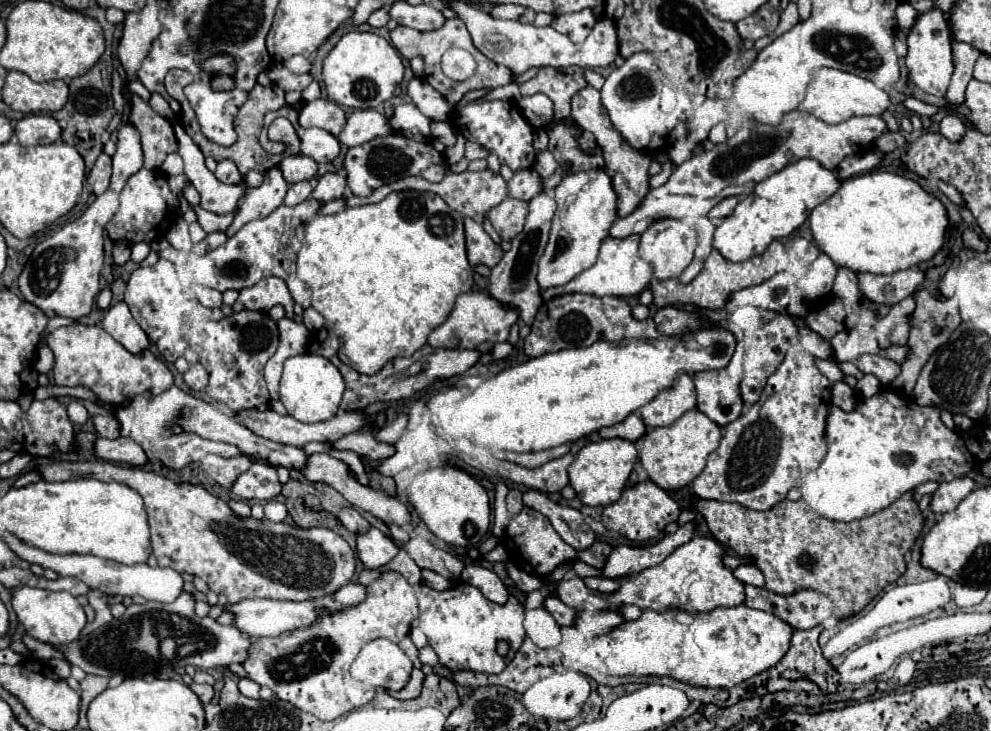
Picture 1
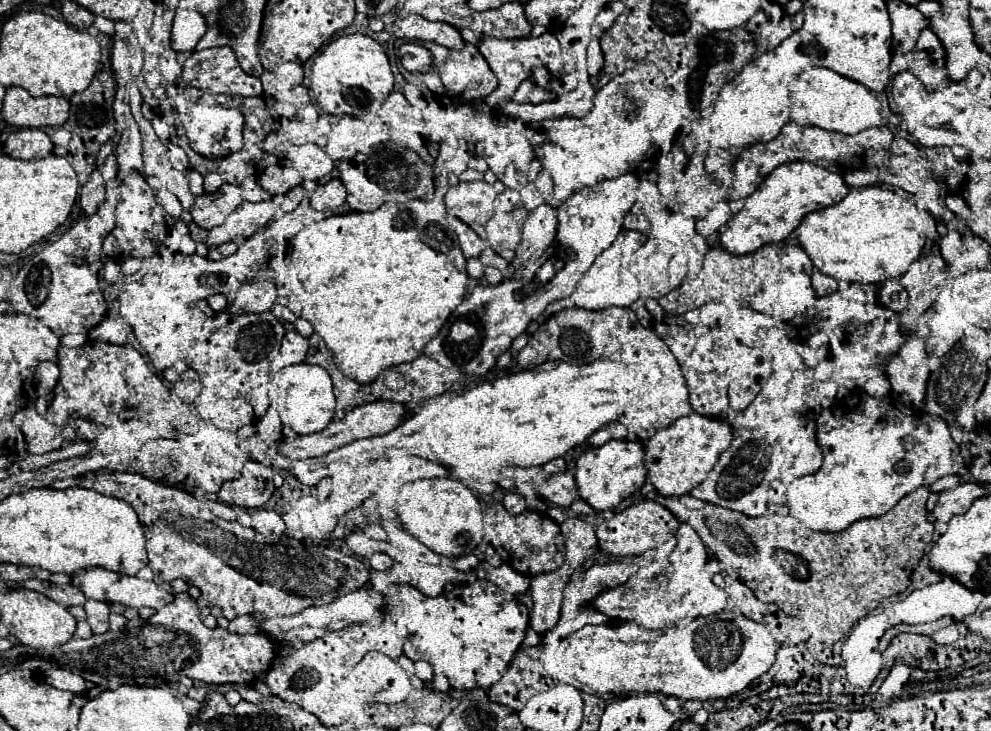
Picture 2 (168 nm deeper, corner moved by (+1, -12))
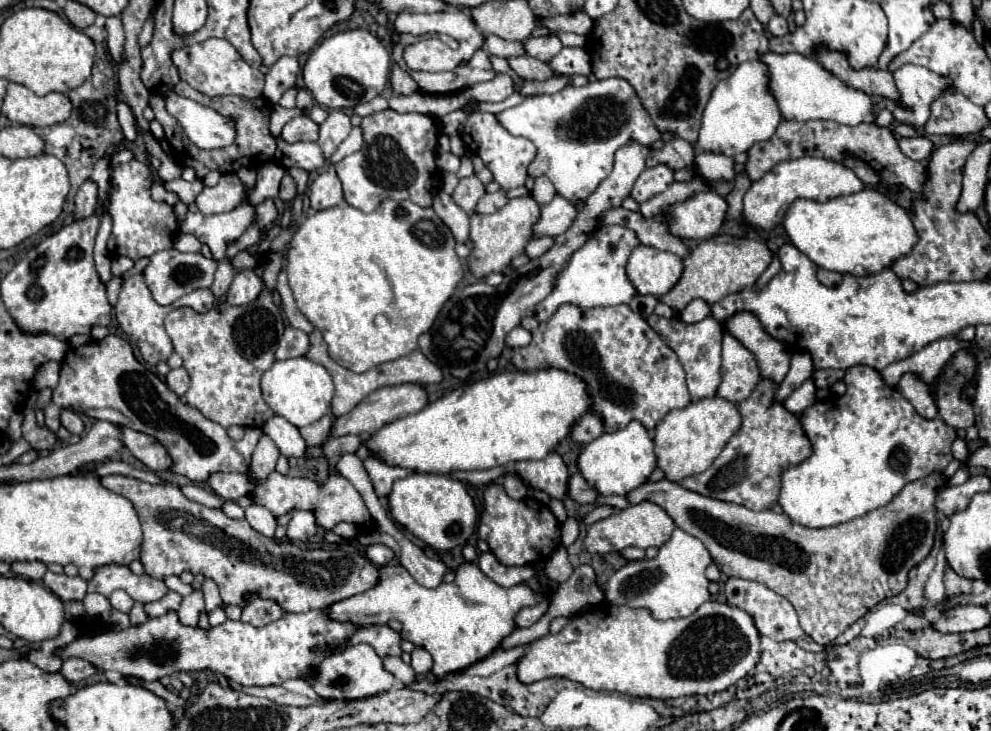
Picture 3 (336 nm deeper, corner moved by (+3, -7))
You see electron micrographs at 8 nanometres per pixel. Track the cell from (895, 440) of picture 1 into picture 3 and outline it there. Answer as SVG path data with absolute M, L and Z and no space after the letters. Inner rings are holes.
M864 365L850 367L844 375L844 383L846 393L842 397L834 399L832 403L818 401L800 415L800 423L812 441L814 455L782 473L782 491L778 503L794 523L804 527L820 529L840 525L884 507L902 491L904 485L924 479L934 471L944 471L944 467L954 459L950 445L956 439L956 431L940 417L924 419L918 415L898 391L892 391L892 387L882 381L876 369Z

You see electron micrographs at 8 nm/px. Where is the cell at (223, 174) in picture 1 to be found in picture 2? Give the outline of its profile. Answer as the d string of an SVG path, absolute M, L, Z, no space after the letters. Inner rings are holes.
M208 172L206 178L204 178L204 190L206 192L216 192L222 184L224 184L224 180L218 172Z

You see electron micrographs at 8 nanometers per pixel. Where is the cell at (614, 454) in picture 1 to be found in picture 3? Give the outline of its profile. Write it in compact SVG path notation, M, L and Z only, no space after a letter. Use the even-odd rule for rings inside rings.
M632 421L628 427L614 433L604 433L602 437L584 445L578 457L578 471L600 495L626 495L640 487L654 471L656 455L652 447L650 433L638 421Z

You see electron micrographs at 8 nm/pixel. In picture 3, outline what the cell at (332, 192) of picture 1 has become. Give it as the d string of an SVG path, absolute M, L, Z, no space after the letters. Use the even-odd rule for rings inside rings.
M334 169L320 173L310 185L310 205L314 211L322 211L342 203L342 183Z

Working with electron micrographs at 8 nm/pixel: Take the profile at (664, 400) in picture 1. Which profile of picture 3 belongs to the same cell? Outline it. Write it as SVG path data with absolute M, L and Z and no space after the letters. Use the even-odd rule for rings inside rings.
M562 305L548 321L540 323L538 329L532 331L530 345L514 349L512 363L522 371L558 367L582 377L588 385L590 395L594 397L592 411L602 415L608 431L624 429L630 421L640 421L648 431L652 431L668 411L684 409L690 403L684 369L680 367L676 353L628 305L594 307L594 309L582 309L578 305Z

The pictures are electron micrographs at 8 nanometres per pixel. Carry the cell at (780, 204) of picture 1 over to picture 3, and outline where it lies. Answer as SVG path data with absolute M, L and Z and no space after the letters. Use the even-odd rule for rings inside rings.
M800 157L792 161L778 163L768 171L762 179L754 181L752 187L744 195L744 221L760 227L764 231L774 229L778 223L782 223L788 207L796 199L812 199L812 201L830 201L834 197L852 195L856 191L862 191L864 183L854 175L852 169L844 167L842 163L820 159L820 157Z

